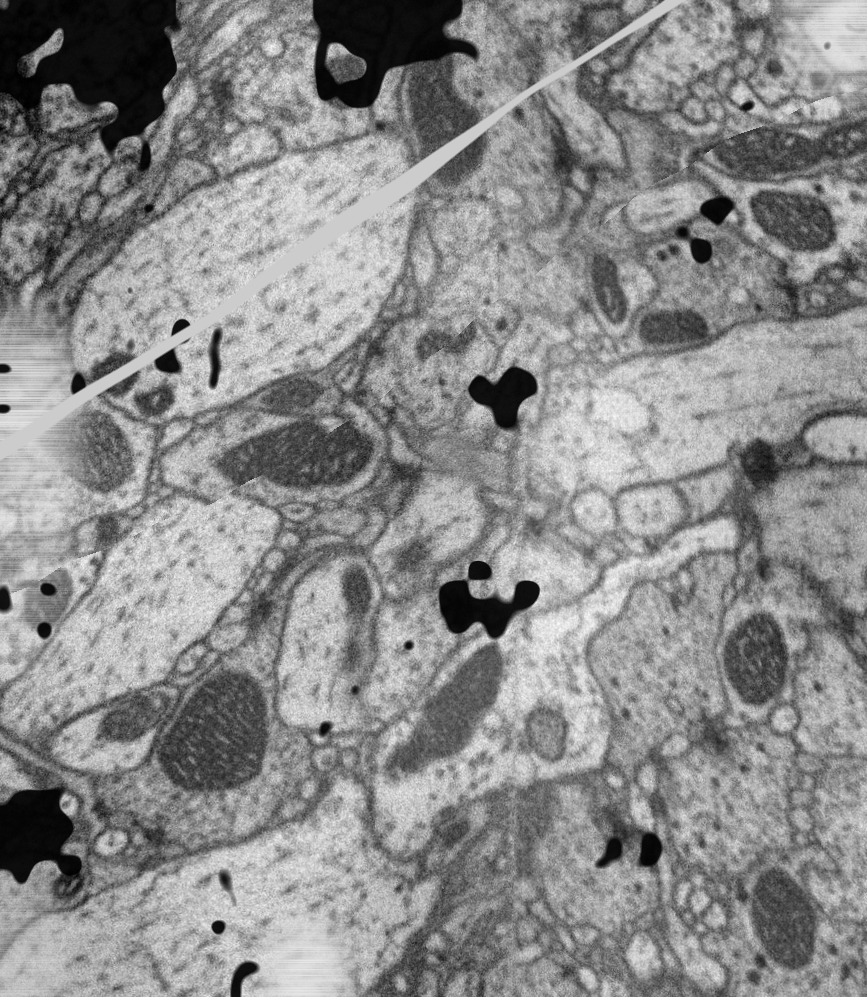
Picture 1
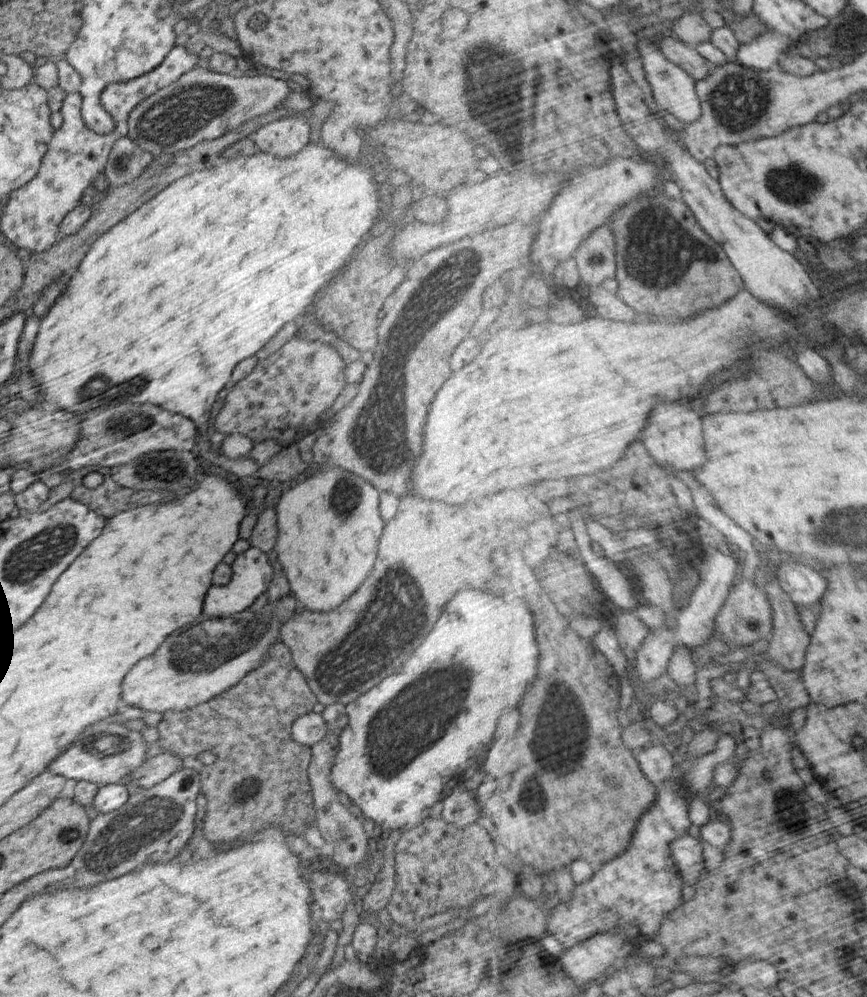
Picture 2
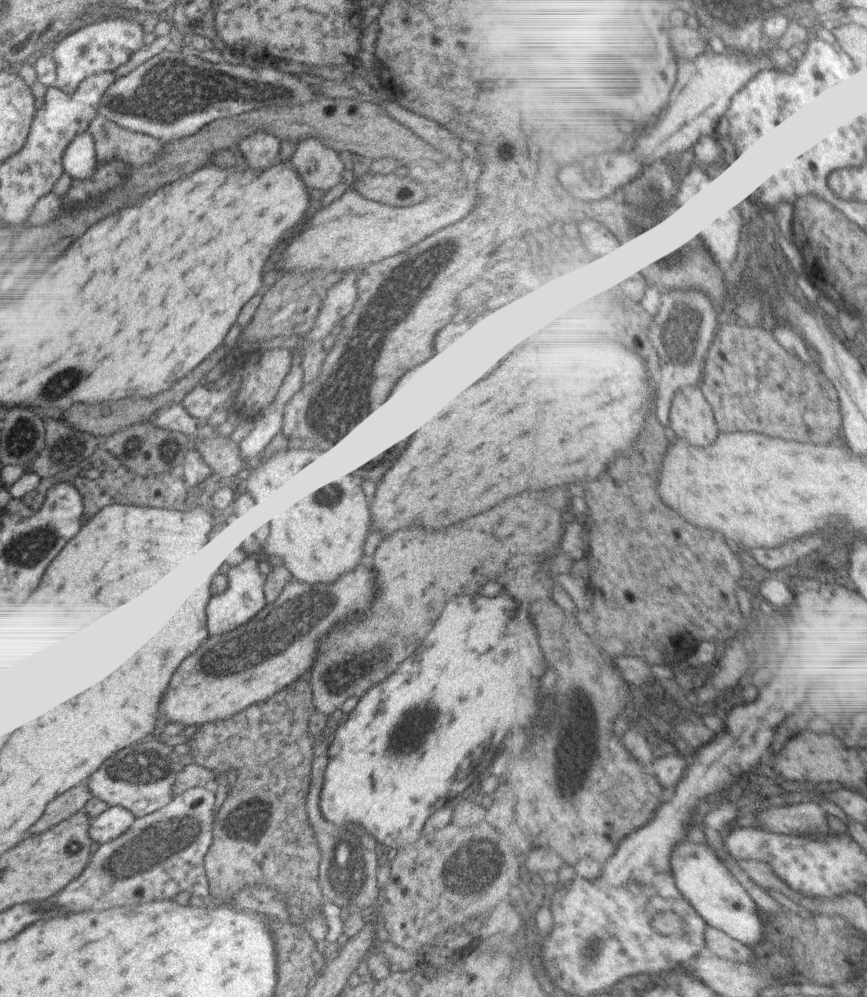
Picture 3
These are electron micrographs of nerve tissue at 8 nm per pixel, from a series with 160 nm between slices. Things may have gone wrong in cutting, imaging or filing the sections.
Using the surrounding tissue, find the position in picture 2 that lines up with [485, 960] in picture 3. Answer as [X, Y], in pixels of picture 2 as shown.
[475, 952]

